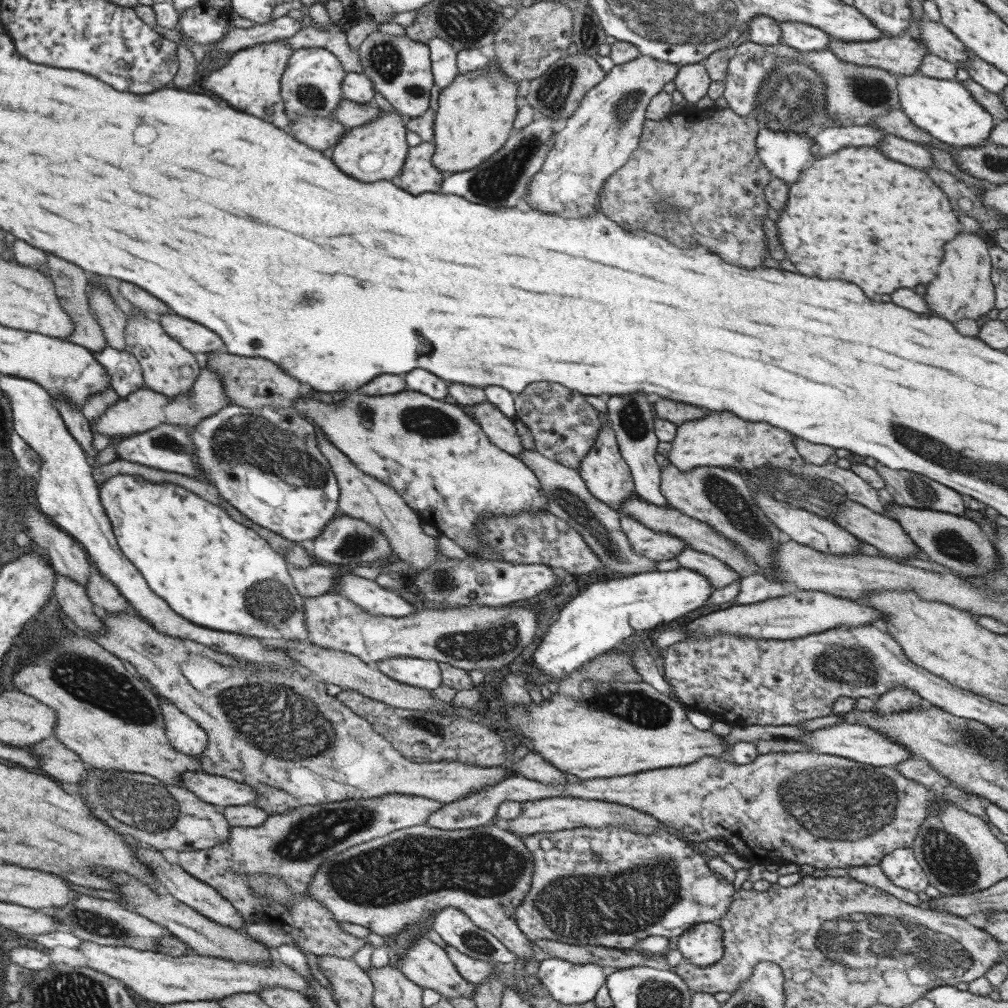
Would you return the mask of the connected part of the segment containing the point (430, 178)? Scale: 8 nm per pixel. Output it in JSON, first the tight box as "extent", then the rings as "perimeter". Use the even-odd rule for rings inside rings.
{"extent":[393,141,444,194],"perimeter":[[[421,141],[416,146],[409,147],[401,173],[393,180],[394,185],[411,194],[439,190],[444,173],[433,168],[433,162],[431,162],[433,149],[435,146],[432,141]]]}

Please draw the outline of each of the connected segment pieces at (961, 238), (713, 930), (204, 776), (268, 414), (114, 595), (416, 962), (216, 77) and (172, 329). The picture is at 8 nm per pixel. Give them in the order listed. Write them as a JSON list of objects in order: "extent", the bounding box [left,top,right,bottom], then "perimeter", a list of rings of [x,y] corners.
[{"extent":[923,234,994,322],"perimeter":[[[957,234],[953,240],[945,242],[941,266],[933,282],[927,284],[923,298],[937,316],[943,316],[949,322],[956,322],[959,318],[976,320],[987,314],[994,307],[994,288],[990,281],[990,257],[985,242],[975,234]]]},{"extent":[675,922,722,966],"perimeter":[[[715,922],[690,926],[675,944],[682,959],[692,966],[710,966],[720,961],[722,956],[722,933]]]},{"extent":[179,771,257,807],"perimeter":[[[203,771],[181,774],[179,786],[191,791],[199,800],[217,807],[255,805],[257,793],[246,784]]]},{"extent":[189,405,338,544],"perimeter":[[[225,405],[225,407],[221,407],[221,410],[217,411],[214,415],[204,418],[193,426],[191,434],[189,434],[189,439],[193,441],[193,448],[196,450],[194,453],[194,462],[196,462],[202,469],[202,472],[206,474],[206,478],[208,478],[207,484],[213,485],[215,489],[217,489],[219,496],[223,497],[227,503],[234,509],[237,509],[240,514],[243,514],[243,516],[256,526],[265,528],[267,531],[278,534],[292,542],[307,544],[322,531],[325,524],[328,524],[332,520],[333,514],[338,510],[338,485],[336,484],[336,479],[330,470],[327,460],[321,455],[321,452],[317,448],[315,427],[293,410],[286,413],[283,410],[276,410],[271,406],[245,409],[239,405]]]},{"extent":[84,573,127,614],"perimeter":[[[90,573],[87,578],[87,583],[84,588],[89,601],[102,612],[109,612],[109,614],[119,614],[119,612],[126,612],[127,601],[125,597],[121,597],[119,592],[113,587],[100,573]]]},{"extent":[397,935,476,1000],"perimeter":[[[424,935],[415,940],[415,944],[407,949],[405,956],[397,960],[397,967],[400,972],[413,984],[419,988],[429,988],[439,993],[441,999],[451,999],[458,997],[466,997],[474,1000],[474,991],[476,986],[464,980],[454,965],[449,961],[446,952],[439,948],[437,944],[433,944]]]},{"extent":[203,39,293,133],"perimeter":[[[287,39],[237,50],[223,67],[212,71],[204,79],[203,86],[222,104],[270,122],[286,133],[291,132],[290,122],[284,114],[284,105],[280,97],[280,76],[293,51]]]},{"extent":[159,313,223,353],"perimeter":[[[171,313],[159,315],[159,326],[175,342],[191,353],[223,350],[223,342],[212,330],[182,316]]]}]

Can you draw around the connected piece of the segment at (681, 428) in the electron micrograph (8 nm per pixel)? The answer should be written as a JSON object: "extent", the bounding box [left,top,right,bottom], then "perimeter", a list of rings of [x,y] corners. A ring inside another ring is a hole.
{"extent":[667,412,804,473],"perimeter":[[[713,412],[677,426],[667,461],[681,473],[697,466],[755,472],[767,465],[785,470],[804,462],[793,446],[793,436],[765,422],[747,422],[730,412]]]}

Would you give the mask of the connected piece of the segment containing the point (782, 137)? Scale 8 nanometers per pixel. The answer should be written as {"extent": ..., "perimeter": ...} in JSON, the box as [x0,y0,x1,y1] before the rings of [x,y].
{"extent":[755,127,819,184],"perimeter":[[[763,127],[757,131],[755,146],[758,159],[771,176],[787,184],[795,182],[797,175],[819,158],[813,150],[813,138],[807,134]]]}

